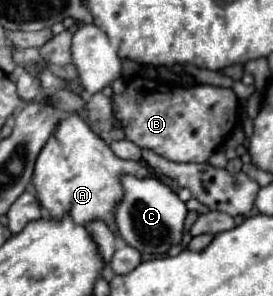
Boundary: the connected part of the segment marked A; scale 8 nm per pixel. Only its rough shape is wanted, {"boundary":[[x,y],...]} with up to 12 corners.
{"boundary":[[77,113],[41,149],[41,207],[117,235],[123,175],[155,177],[119,159]]}

